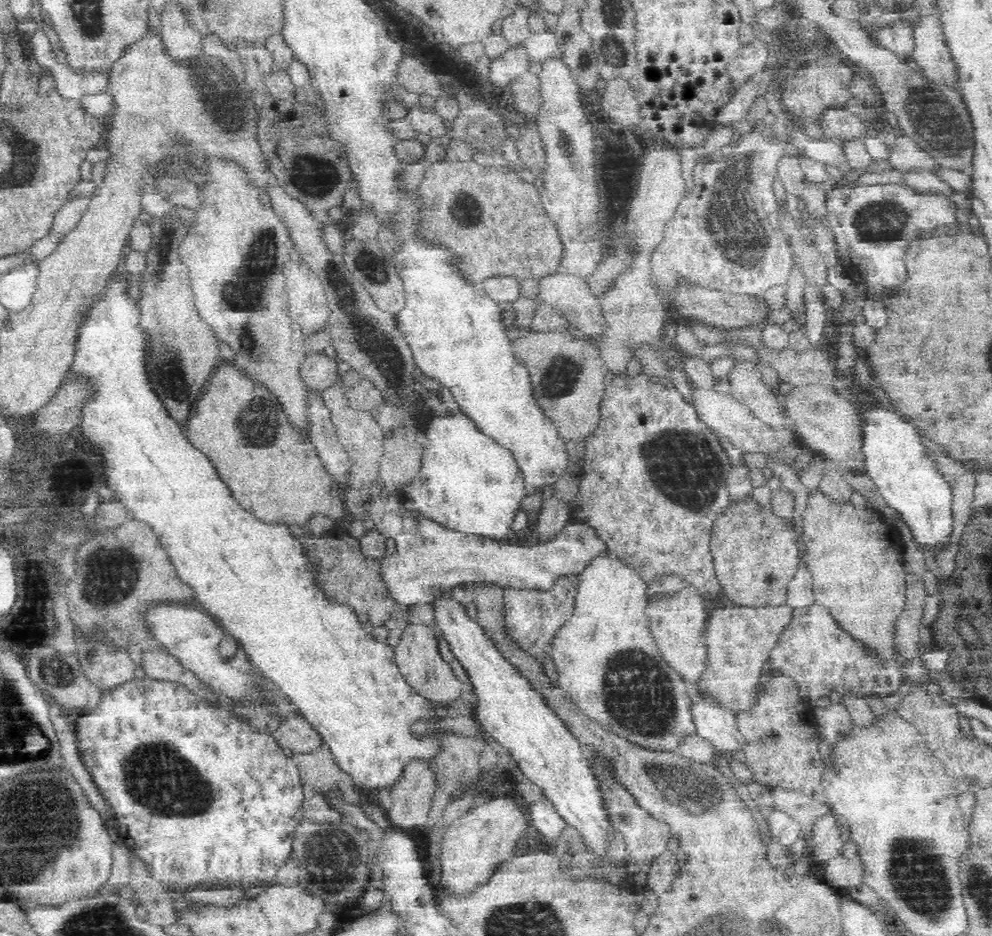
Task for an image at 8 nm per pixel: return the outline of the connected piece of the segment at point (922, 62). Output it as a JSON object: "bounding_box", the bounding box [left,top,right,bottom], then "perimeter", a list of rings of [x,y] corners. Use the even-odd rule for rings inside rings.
{"bounding_box":[913,14,955,88],"perimeter":[[[938,14],[921,16],[913,25],[913,60],[920,65],[921,74],[928,83],[955,88],[955,64],[945,46],[942,24]]]}

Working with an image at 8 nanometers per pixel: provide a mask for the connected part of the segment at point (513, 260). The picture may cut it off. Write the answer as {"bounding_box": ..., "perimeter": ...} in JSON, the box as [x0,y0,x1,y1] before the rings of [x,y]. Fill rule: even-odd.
{"bounding_box":[415,157,560,286],"perimeter":[[[480,157],[469,161],[438,160],[424,168],[424,178],[415,190],[418,202],[418,222],[416,222],[416,238],[420,238],[426,246],[442,246],[452,254],[452,268],[460,274],[468,284],[478,286],[482,280],[497,276],[513,276],[524,279],[540,279],[557,270],[560,262],[560,240],[556,236],[556,228],[548,226],[548,236],[536,232],[534,228],[542,226],[548,218],[540,212],[540,200],[536,200],[536,190],[518,178],[518,196],[516,196],[516,180],[510,170],[504,166],[484,164]],[[470,182],[470,196],[460,192],[462,186]]]}

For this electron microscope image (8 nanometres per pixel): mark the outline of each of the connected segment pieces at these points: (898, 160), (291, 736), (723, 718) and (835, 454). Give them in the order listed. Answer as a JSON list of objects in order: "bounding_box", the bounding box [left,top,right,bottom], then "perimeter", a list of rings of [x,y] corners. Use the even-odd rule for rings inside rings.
[{"bounding_box":[890,134,941,173],"perimeter":[[[904,134],[896,140],[890,158],[892,158],[892,168],[904,173],[916,168],[935,173],[938,168],[941,168],[930,153],[922,150],[914,139]]]},{"bounding_box":[271,713,323,754],"perimeter":[[[299,713],[284,719],[271,736],[289,754],[291,750],[294,753],[309,753],[323,743],[320,734]]]},{"bounding_box":[692,701,748,759],"perimeter":[[[706,701],[706,704],[694,702],[692,711],[697,735],[707,740],[715,748],[716,754],[731,759],[734,752],[744,751],[748,746],[748,741],[740,733],[737,718],[734,718],[732,712],[722,711],[710,701]]]},{"bounding_box":[781,384,865,474],"perimeter":[[[818,384],[793,387],[781,397],[782,407],[788,422],[798,431],[807,449],[826,453],[833,465],[839,465],[859,474],[865,472],[864,428],[860,412],[845,398],[842,398],[830,386]]]}]

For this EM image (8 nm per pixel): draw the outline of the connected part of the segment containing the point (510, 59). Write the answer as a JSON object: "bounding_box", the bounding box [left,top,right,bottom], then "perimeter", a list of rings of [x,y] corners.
{"bounding_box":[488,47,530,89],"perimeter":[[[524,47],[510,48],[491,60],[488,76],[496,86],[507,89],[517,76],[529,71],[530,62]]]}

